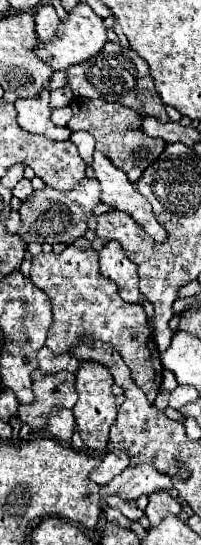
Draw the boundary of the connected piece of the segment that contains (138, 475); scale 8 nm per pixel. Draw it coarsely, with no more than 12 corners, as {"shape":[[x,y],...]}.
{"shape":[[149,465],[127,467],[105,485],[101,499],[135,501],[171,489],[167,475]]}

